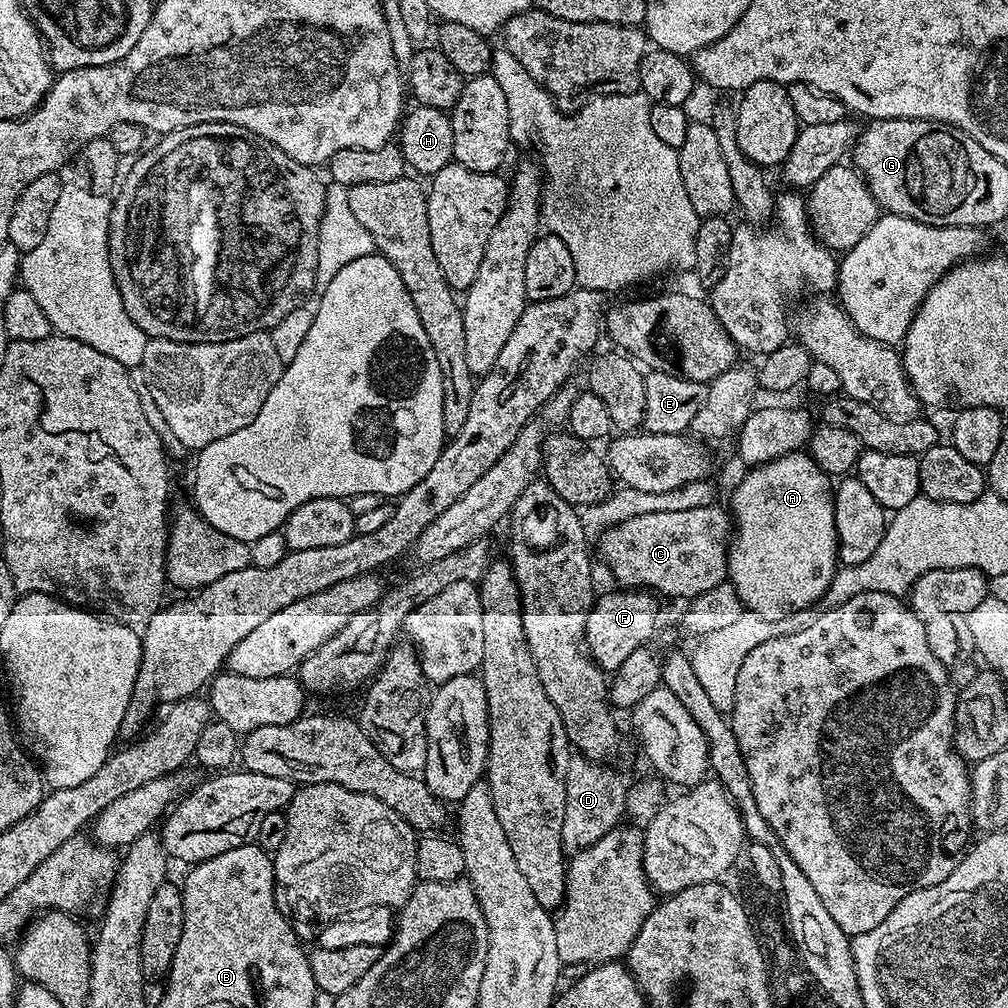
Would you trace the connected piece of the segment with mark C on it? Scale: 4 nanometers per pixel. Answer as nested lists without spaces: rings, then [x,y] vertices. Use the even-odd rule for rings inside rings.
[[[720,506],[698,510],[670,510],[662,514],[638,514],[627,516],[617,524],[604,529],[598,537],[600,556],[608,563],[612,576],[624,590],[647,590],[661,597],[673,596],[676,600],[691,602],[695,596],[714,590],[714,586],[725,583],[728,575],[729,541],[734,533],[733,518]]]

